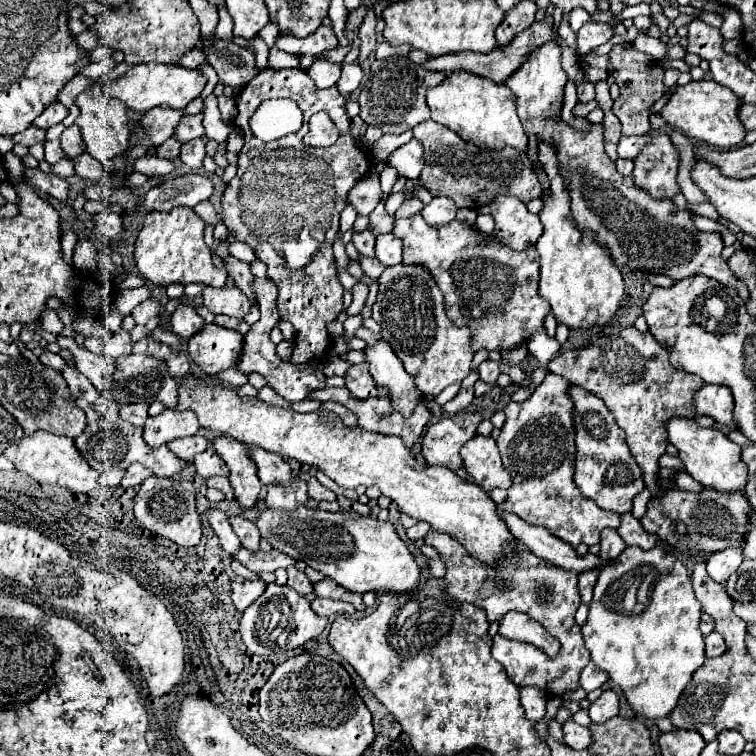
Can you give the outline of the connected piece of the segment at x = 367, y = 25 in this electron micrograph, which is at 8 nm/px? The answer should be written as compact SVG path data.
M368 8L364 20L362 20L362 26L360 26L360 58L358 62L366 60L368 54L376 48L376 36L374 36L374 28L376 28L376 16L374 16L374 10Z

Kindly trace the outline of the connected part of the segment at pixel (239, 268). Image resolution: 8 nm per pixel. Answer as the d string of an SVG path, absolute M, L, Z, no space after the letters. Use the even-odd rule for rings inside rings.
M226 256L226 258L224 258L224 264L226 264L228 276L234 278L236 286L256 304L256 296L254 296L254 292L252 292L252 288L250 288L252 280L254 280L254 276L252 276L252 272L250 272L250 266L248 266L246 262L242 262L242 260L236 260L234 256Z

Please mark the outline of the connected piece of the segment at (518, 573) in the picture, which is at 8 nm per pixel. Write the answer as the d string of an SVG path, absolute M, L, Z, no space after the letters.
M428 530L424 542L434 546L436 552L440 552L442 562L446 566L446 592L452 598L484 608L488 618L502 618L510 610L526 612L532 620L542 624L554 638L560 640L560 654L550 660L538 648L526 642L508 640L499 634L493 637L491 654L504 666L506 674L518 688L534 686L546 692L548 696L564 696L566 692L574 692L580 688L578 678L582 668L590 662L590 652L586 650L580 626L574 620L574 612L580 606L576 572L568 572L542 560L542 564L534 568L498 568L492 576L492 566L470 556L464 546L450 534Z

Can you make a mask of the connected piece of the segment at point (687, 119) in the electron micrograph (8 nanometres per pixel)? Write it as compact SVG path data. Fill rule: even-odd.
M700 80L700 82L690 82L686 86L678 86L660 114L666 118L666 122L672 128L682 130L688 138L728 150L742 144L746 136L746 128L740 124L738 118L740 104L742 100L730 88L714 80Z

